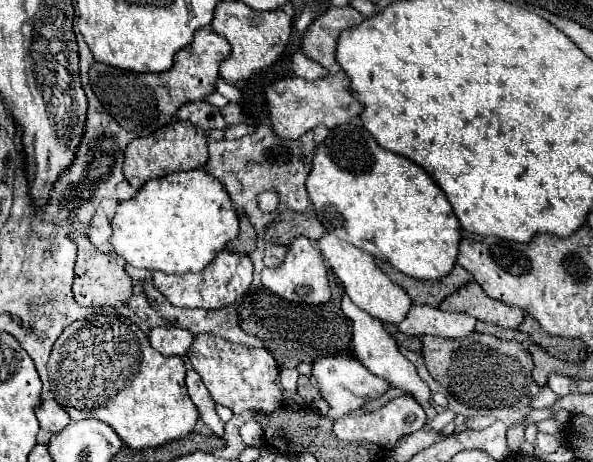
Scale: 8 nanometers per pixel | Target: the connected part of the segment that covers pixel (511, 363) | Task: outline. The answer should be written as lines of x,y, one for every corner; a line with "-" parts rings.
472,332
466,338
436,338
422,336
422,354
426,368
450,396
472,408
502,408
526,396
532,384
532,356
524,344
516,340
500,340
490,334

